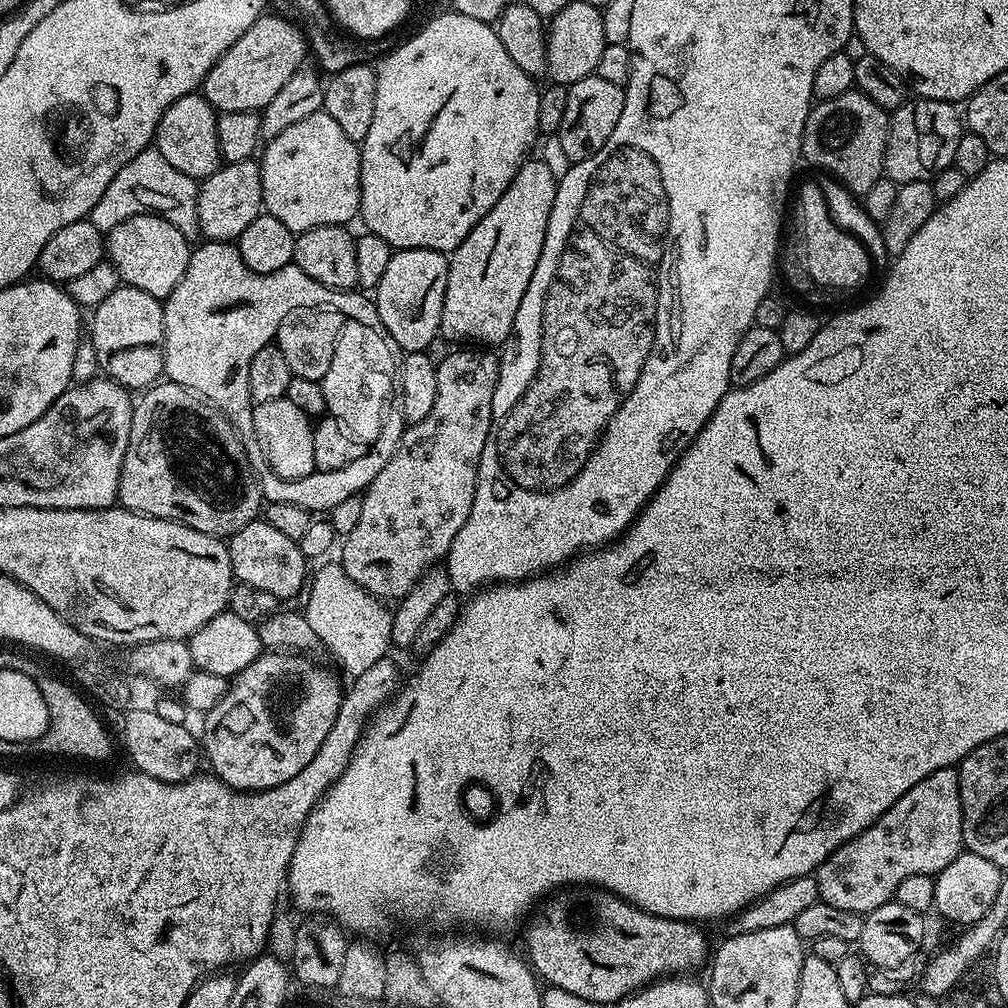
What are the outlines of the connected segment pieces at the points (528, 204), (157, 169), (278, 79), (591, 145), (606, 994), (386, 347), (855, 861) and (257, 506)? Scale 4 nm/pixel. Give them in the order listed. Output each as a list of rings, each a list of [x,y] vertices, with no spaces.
[[[542,159],[525,160],[518,174],[514,174],[506,194],[494,202],[486,218],[474,226],[472,235],[450,254],[446,298],[442,302],[440,319],[440,336],[443,339],[452,340],[457,336],[460,340],[489,340],[492,344],[500,344],[512,336],[514,318],[518,314],[518,306],[522,306],[522,294],[526,294],[526,286],[530,286],[534,266],[538,266],[538,258],[542,254],[542,242],[546,238],[550,210],[554,206],[557,182],[558,179],[551,175]]]
[[[149,146],[138,154],[138,158],[130,158],[130,162],[126,162],[126,166],[114,174],[114,182],[110,182],[110,186],[106,186],[106,194],[98,198],[98,206],[92,208],[90,219],[100,232],[107,234],[114,226],[126,222],[126,218],[149,212],[151,216],[161,216],[166,218],[166,222],[178,226],[184,236],[195,238],[201,235],[198,222],[199,193],[197,181],[182,174],[182,170],[174,170],[174,166],[162,158],[155,146]]]
[[[280,14],[268,15],[259,16],[254,26],[250,26],[250,30],[246,30],[246,34],[242,34],[242,38],[238,38],[238,42],[234,42],[234,46],[230,46],[230,50],[226,50],[222,58],[218,58],[218,62],[214,62],[214,66],[206,74],[202,95],[217,113],[259,113],[271,102],[274,94],[278,94],[278,90],[282,90],[282,86],[290,82],[293,74],[301,71],[303,64],[300,63],[304,56],[306,60],[310,52],[310,45],[301,25]]]
[[[595,74],[569,85],[563,126],[559,130],[562,147],[571,164],[590,158],[609,140],[625,106],[624,88]]]
[[[572,886],[567,890],[557,891],[539,905],[538,911],[527,924],[524,944],[528,947],[527,959],[535,975],[545,985],[570,990],[570,994],[578,994],[578,998],[586,998],[602,1006],[616,1005],[640,988],[651,984],[653,980],[695,973],[695,968],[700,968],[703,964],[705,967],[710,956],[710,944],[708,948],[708,940],[700,929],[703,927],[686,920],[655,916],[638,906],[619,900],[603,888]]]
[[[359,326],[353,327],[351,329],[353,332],[349,332],[349,330],[344,330],[341,332],[340,336],[337,338],[337,344],[334,346],[334,354],[331,359],[330,368],[326,372],[326,376],[320,382],[321,390],[324,391],[325,394],[325,406],[327,408],[327,415],[334,419],[337,419],[342,425],[348,428],[354,435],[357,436],[364,444],[375,444],[377,441],[381,439],[380,436],[384,432],[384,427],[388,424],[388,415],[391,412],[394,412],[394,409],[398,404],[398,381],[400,378],[400,362],[402,359],[402,353],[400,351],[400,347],[396,345],[394,342],[394,338],[390,338],[390,334],[385,328],[381,331],[375,331],[372,328],[361,328]]]
[[[955,767],[934,770],[918,786],[906,790],[890,810],[880,815],[862,834],[858,834],[850,842],[838,846],[834,854],[830,854],[814,875],[818,882],[820,900],[830,906],[838,906],[838,910],[850,910],[867,914],[878,910],[878,906],[889,903],[895,897],[898,886],[913,874],[926,874],[935,876],[954,858],[958,858],[965,851],[962,838],[962,806],[960,805],[960,774]]]
[[[157,382],[141,396],[144,397],[135,401],[132,410],[130,442],[126,446],[126,454],[122,462],[122,474],[120,475],[119,507],[128,508],[132,512],[137,512],[143,516],[173,520],[179,524],[190,526],[202,534],[210,534],[221,538],[231,538],[238,530],[242,530],[242,526],[246,526],[251,520],[257,519],[262,512],[260,482],[256,478],[256,473],[252,471],[248,455],[240,441],[240,435],[232,428],[232,423],[218,409],[212,407],[208,401],[200,399],[195,392],[171,382]]]

